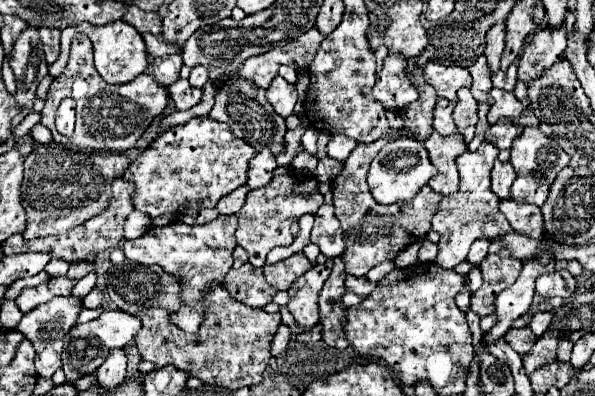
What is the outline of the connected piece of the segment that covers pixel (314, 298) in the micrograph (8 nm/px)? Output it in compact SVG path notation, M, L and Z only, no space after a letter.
M328 260L322 266L318 264L310 268L306 274L302 274L288 290L288 296L290 296L288 310L294 316L294 320L306 330L316 326L318 322L318 294L330 270L332 270L332 260Z

